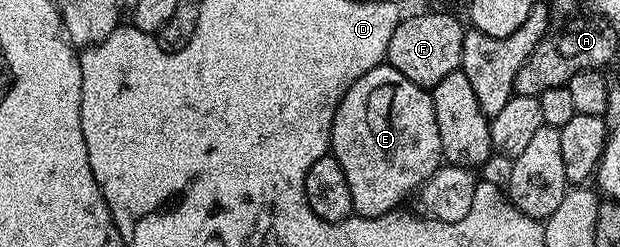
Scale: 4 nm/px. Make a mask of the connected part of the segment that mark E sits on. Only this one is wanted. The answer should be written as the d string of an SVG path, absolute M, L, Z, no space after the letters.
M387 62L374 70L362 74L346 90L332 123L332 142L330 155L346 174L350 186L352 211L357 216L375 218L387 216L408 195L415 193L442 166L442 138L438 138L438 122L434 118L434 102L429 89L419 88L406 74L398 74Z

